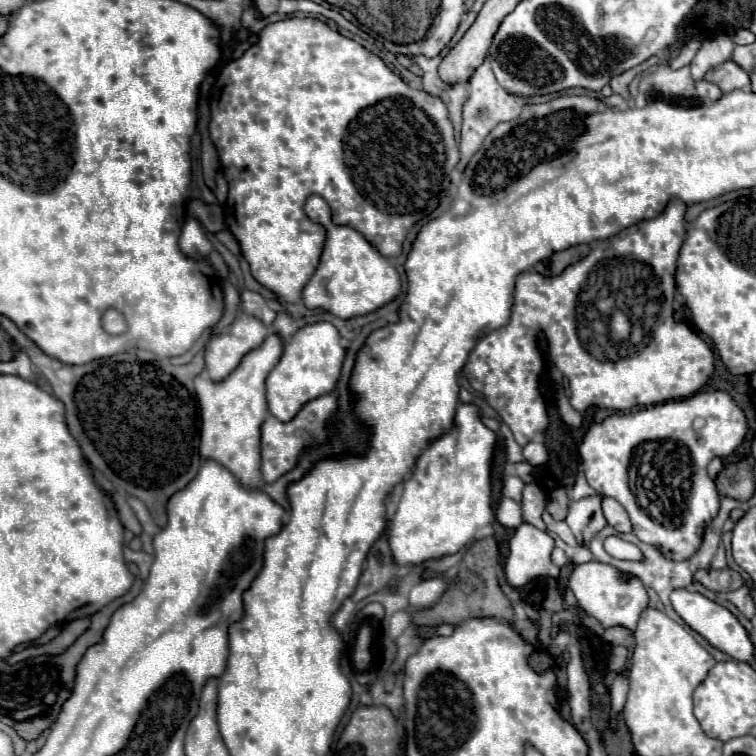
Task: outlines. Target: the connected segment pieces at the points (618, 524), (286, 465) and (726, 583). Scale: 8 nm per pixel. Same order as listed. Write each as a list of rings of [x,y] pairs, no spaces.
[[[604,497],[602,499],[602,511],[604,511],[604,517],[606,517],[608,525],[614,527],[618,533],[630,533],[632,531],[630,517],[628,517],[626,509],[616,499]]]
[[[322,395],[322,397],[308,401],[298,411],[298,415],[288,423],[282,423],[272,415],[266,417],[266,421],[262,423],[262,437],[260,437],[260,453],[262,453],[262,467],[260,469],[262,469],[262,479],[266,483],[274,483],[280,475],[290,471],[296,465],[296,457],[300,455],[304,445],[318,441],[326,435],[326,421],[336,411],[336,405],[338,403],[336,403],[334,395]]]
[[[698,569],[696,571],[696,581],[700,581],[704,587],[708,587],[710,591],[734,591],[738,587],[744,585],[740,573],[732,571],[732,569]]]

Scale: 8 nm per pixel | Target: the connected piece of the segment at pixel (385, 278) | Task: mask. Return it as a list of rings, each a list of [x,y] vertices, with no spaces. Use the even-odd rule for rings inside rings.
[[[330,225],[320,263],[302,291],[308,309],[324,309],[340,319],[366,315],[386,305],[400,293],[398,271],[352,227]]]

